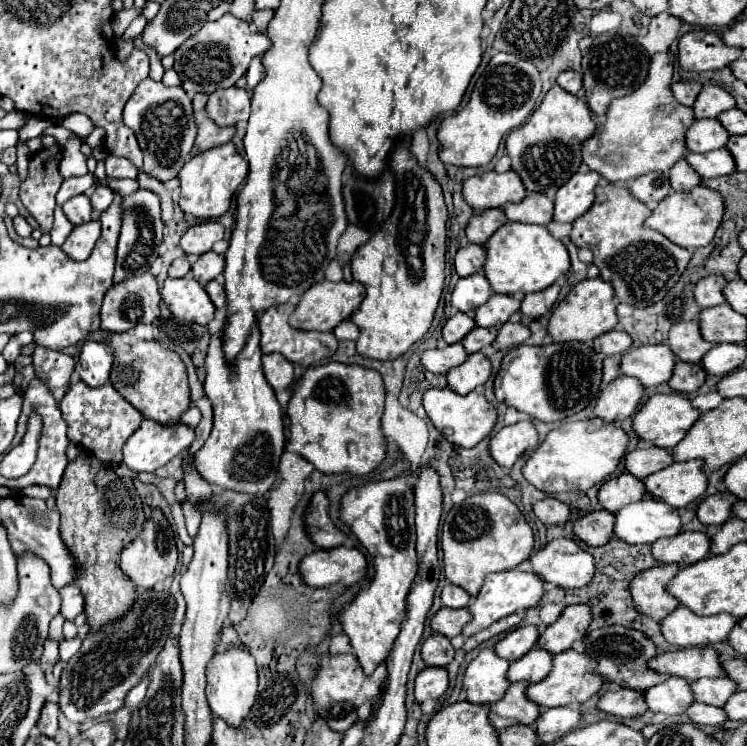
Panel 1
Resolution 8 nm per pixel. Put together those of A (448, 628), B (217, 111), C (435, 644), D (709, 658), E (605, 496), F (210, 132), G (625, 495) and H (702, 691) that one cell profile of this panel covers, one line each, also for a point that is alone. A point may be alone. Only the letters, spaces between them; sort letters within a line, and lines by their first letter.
A
B
C
D
E G
F
H

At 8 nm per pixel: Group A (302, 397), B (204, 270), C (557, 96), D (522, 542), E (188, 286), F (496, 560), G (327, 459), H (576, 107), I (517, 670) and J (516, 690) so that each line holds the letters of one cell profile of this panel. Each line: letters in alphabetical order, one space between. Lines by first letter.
A G
B
C H
D F
E
I
J

